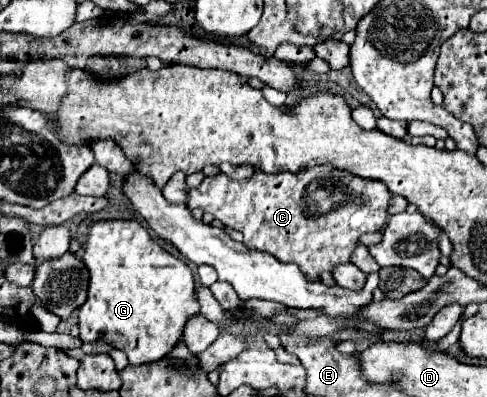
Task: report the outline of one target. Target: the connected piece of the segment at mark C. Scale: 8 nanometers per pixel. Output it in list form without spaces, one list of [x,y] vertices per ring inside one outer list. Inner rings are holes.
[[[258,168],[249,180],[231,180],[225,174],[207,176],[199,188],[189,188],[189,208],[201,208],[213,214],[225,226],[243,232],[245,246],[253,250],[271,252],[281,262],[293,262],[301,268],[307,280],[321,280],[321,272],[333,272],[337,264],[349,264],[353,250],[359,246],[359,238],[367,232],[381,232],[387,224],[387,206],[391,192],[379,180],[361,180],[343,170],[331,172],[327,184],[321,180],[321,170],[311,172],[277,172],[265,174]]]

